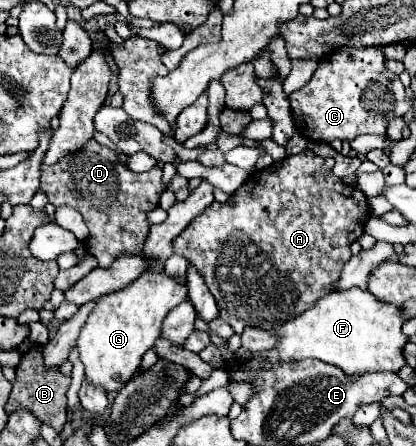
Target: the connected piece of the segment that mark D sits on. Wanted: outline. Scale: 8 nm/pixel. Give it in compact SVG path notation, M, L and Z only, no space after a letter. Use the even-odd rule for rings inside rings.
M94 139L88 145L84 145L84 149L58 161L52 169L42 169L42 177L40 177L40 191L46 193L48 201L54 207L70 205L82 213L82 217L90 229L90 237L84 241L86 251L98 259L98 265L102 269L108 269L120 255L140 253L140 245L144 245L144 237L148 237L148 229L150 229L146 213L158 207L162 189L164 189L162 187L162 167L156 165L146 173L134 173L128 167L120 165L120 161L116 159L116 153L112 149L98 145Z

